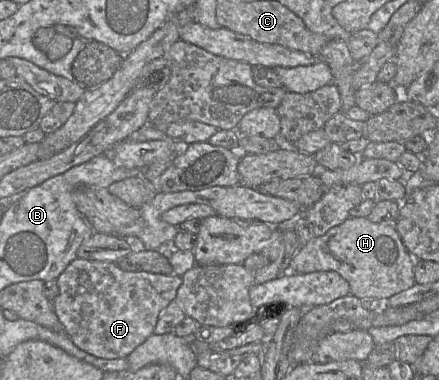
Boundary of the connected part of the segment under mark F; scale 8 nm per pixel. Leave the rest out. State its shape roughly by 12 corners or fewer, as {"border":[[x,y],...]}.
{"border":[[76,257],[53,308],[73,344],[120,359],[182,277]]}

